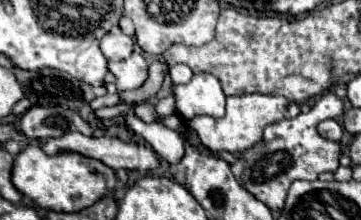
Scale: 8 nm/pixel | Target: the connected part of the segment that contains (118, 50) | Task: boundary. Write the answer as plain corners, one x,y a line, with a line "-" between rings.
114,27
110,33
106,33
100,41
100,49
102,49
104,57
110,61
122,61
122,59
130,57
132,47
134,47
134,39
124,35
118,27

